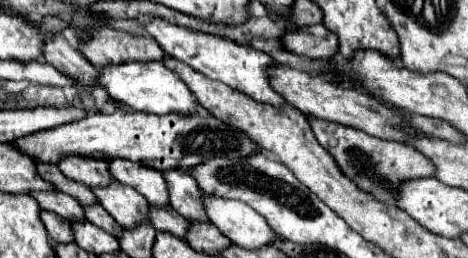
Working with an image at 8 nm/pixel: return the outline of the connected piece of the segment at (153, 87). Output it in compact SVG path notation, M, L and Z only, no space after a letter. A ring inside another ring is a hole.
M155 61L153 63L123 63L123 65L115 65L115 67L103 67L99 81L113 99L125 103L133 111L145 111L145 113L157 113L157 115L205 113L203 107L199 105L199 101L195 99L195 95L189 93L189 87L181 81L181 77L177 77L177 73L171 71L169 67L165 67L161 61L157 61L157 63Z

